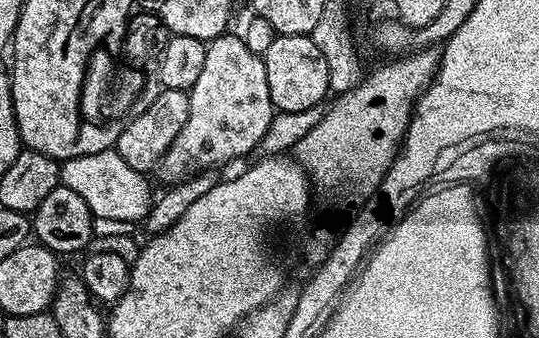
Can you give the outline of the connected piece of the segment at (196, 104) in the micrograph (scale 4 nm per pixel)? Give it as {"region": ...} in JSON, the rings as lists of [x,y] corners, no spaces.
{"region":[[[227,31],[216,40],[209,42],[204,55],[204,67],[200,71],[196,83],[189,89],[190,106],[188,107],[188,123],[172,139],[172,147],[158,160],[156,176],[163,181],[163,186],[171,187],[182,181],[190,180],[198,173],[206,170],[217,170],[217,165],[226,167],[232,159],[250,154],[261,141],[276,114],[272,99],[268,95],[268,71],[264,71],[262,57],[248,51],[241,36],[237,32]]]}

